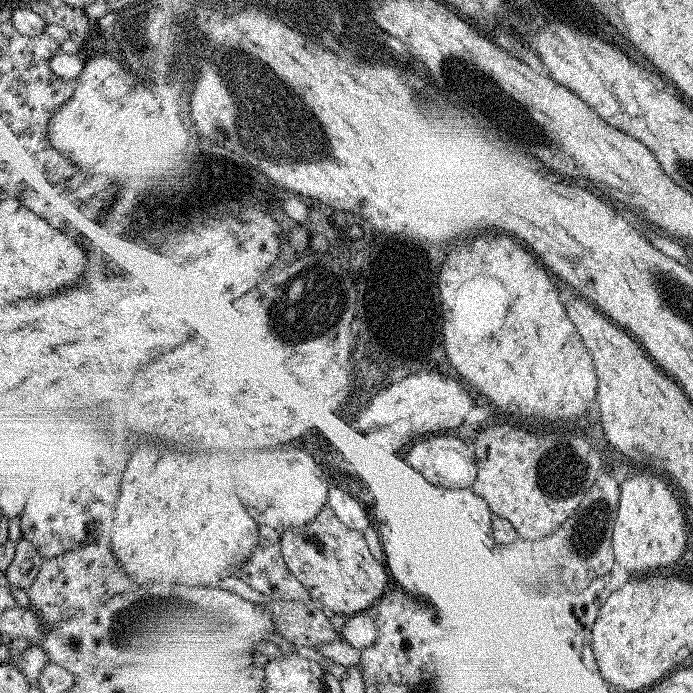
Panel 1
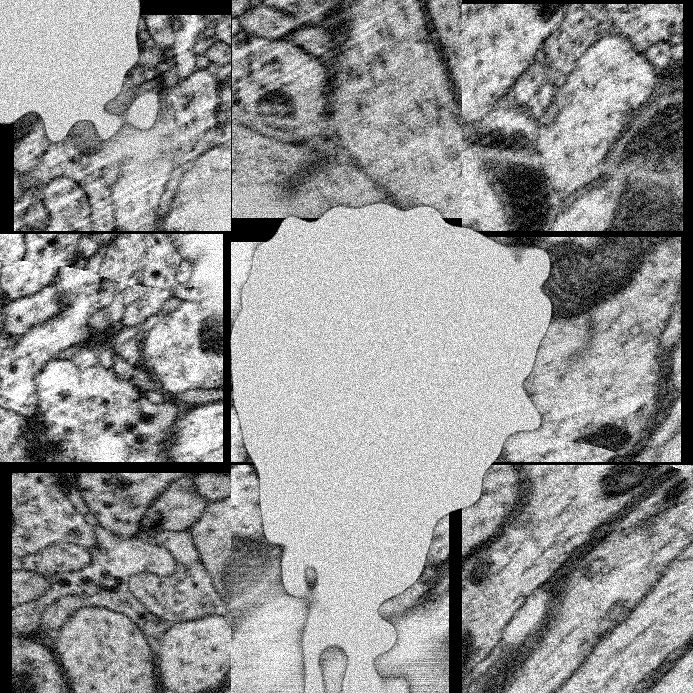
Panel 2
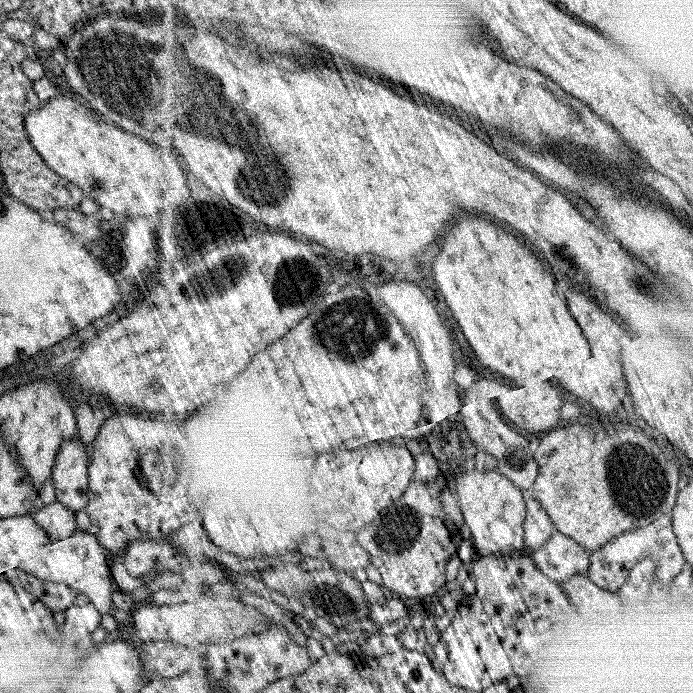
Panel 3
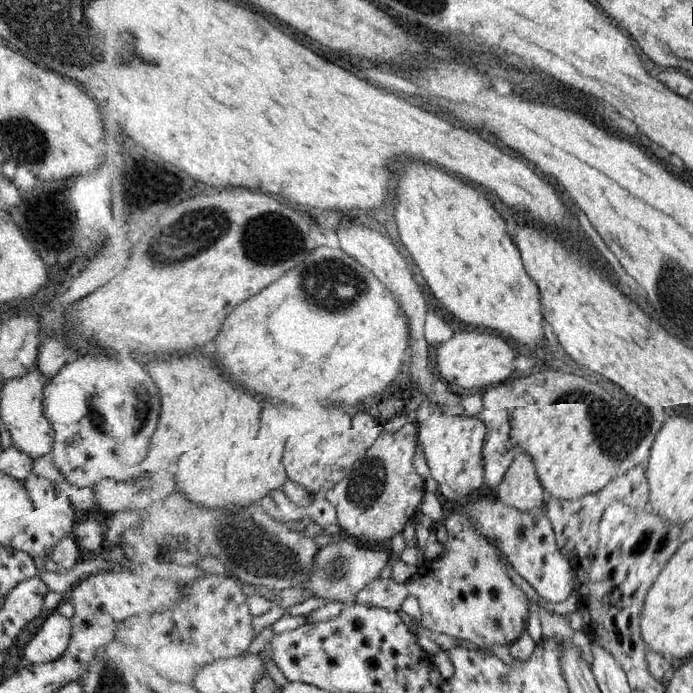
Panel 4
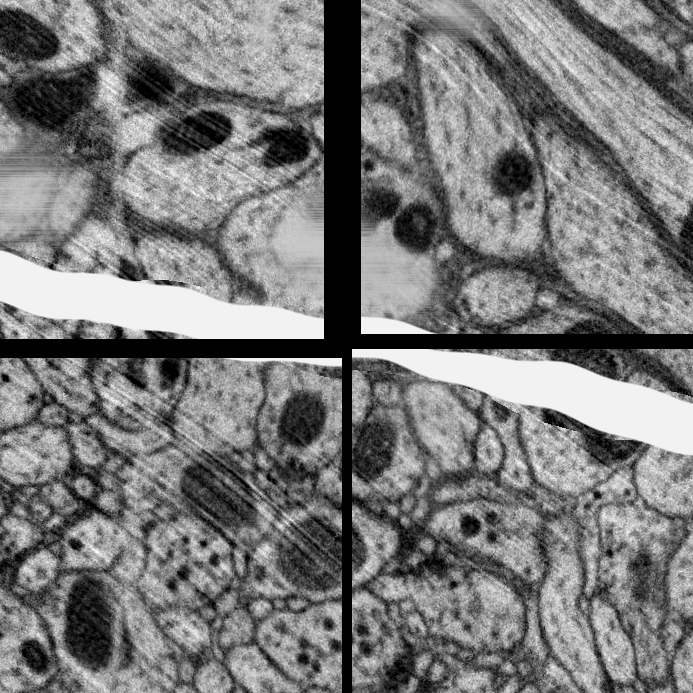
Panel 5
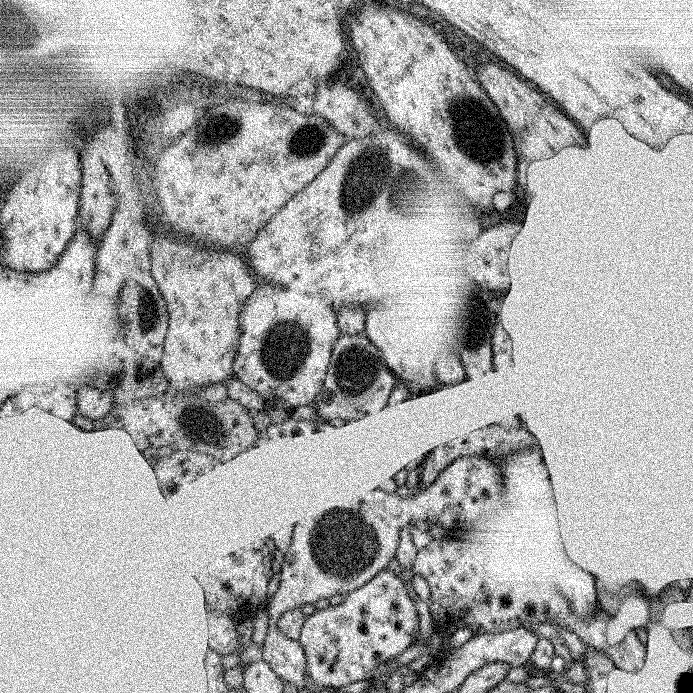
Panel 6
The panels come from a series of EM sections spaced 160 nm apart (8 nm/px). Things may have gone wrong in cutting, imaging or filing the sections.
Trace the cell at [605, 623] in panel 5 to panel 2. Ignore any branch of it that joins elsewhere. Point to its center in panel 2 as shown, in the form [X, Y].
[24, 587]

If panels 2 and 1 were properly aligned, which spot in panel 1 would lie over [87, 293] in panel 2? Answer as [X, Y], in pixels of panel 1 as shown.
[296, 665]

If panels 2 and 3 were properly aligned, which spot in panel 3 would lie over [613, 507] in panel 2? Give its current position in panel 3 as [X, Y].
[476, 149]

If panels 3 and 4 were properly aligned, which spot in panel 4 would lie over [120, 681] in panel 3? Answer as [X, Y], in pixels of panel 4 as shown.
[68, 659]

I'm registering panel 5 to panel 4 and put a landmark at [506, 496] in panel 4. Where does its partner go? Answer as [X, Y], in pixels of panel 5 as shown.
[503, 500]

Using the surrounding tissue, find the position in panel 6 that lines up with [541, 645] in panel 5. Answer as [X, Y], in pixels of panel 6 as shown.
[547, 608]

